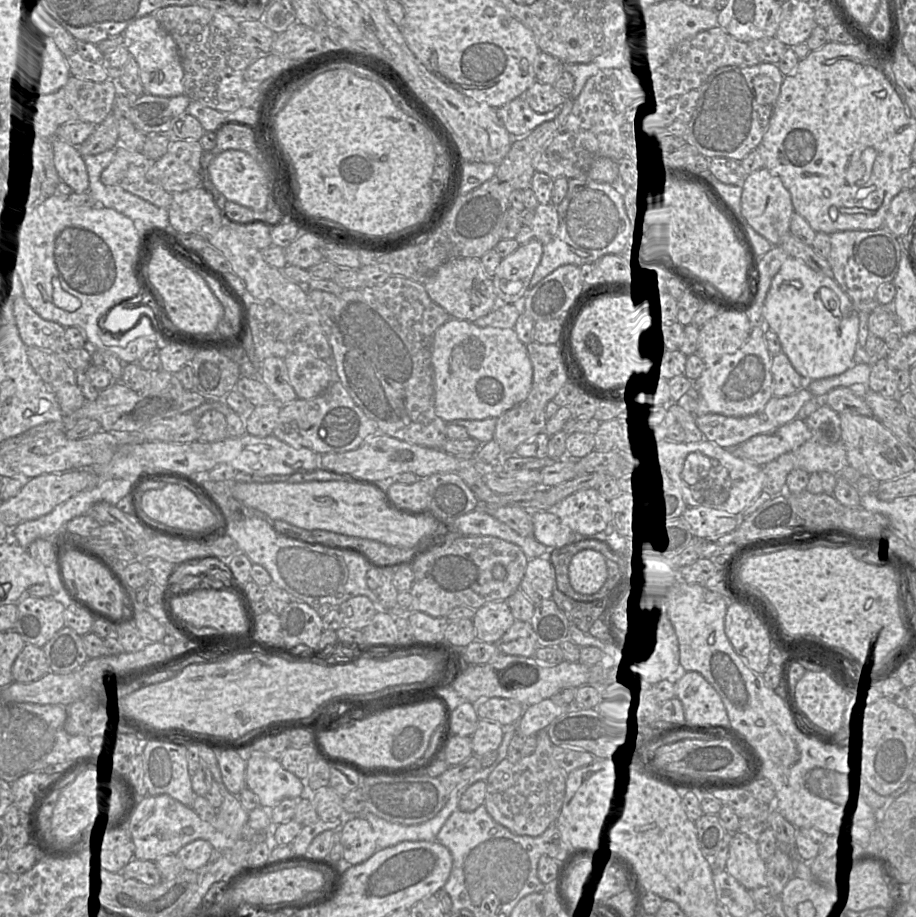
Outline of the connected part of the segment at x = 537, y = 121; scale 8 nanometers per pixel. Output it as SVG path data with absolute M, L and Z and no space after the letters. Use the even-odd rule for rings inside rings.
M523 95L496 109L508 133L514 137L526 136L546 121L553 120L560 112L560 107L547 113L537 113L531 109Z

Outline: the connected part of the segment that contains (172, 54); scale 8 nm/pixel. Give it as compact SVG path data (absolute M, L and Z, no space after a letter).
M152 14L132 22L122 35L124 45L138 63L140 79L145 92L165 97L184 94L184 70L176 42Z

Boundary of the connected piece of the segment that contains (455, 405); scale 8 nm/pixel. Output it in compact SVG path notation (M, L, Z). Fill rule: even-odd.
M450 318L446 323L440 326L433 336L433 346L431 363L433 369L434 384L434 410L438 417L446 423L454 420L483 420L487 418L498 418L504 412L513 408L523 400L525 400L531 390L533 367L528 356L527 347L522 343L514 330L514 328L495 328L495 327L478 327L473 322Z

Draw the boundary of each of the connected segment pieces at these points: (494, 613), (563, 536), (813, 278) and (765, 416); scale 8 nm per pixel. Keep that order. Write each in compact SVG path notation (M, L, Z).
M505 601L488 602L476 609L472 622L476 640L498 644L515 619Z
M539 511L532 516L533 536L548 548L561 549L586 538L564 525L553 512Z
M789 257L771 281L762 317L766 328L778 335L782 352L806 381L837 376L856 365L859 311L832 275L816 272Z
M803 387L796 393L789 396L773 396L764 408L756 414L746 417L733 417L708 413L696 416L696 424L702 432L704 439L716 443L725 449L733 448L753 436L772 431L796 419L800 409L813 398L813 394L811 394L806 387Z

